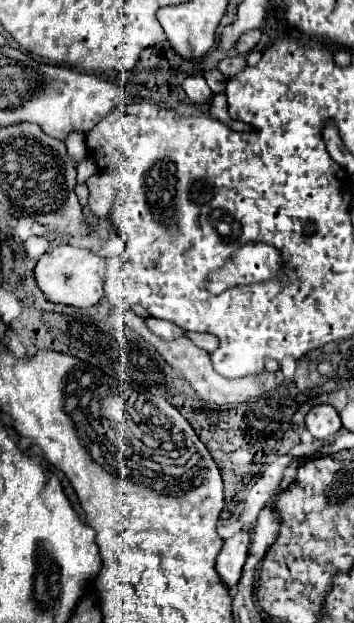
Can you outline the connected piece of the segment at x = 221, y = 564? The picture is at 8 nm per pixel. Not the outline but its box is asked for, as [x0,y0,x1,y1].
[217,530,251,588]

